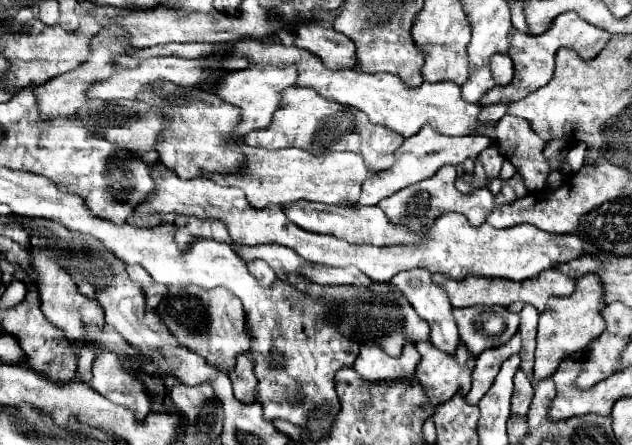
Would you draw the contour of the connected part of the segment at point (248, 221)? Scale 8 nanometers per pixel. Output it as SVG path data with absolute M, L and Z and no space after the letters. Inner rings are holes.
M157 164L153 166L153 176L159 176L163 172L163 178L159 180L159 190L155 196L147 196L141 204L139 210L141 212L175 212L175 214L187 214L187 216L197 216L197 218L219 218L227 224L231 240L235 244L245 244L245 246L255 246L255 244L281 244L287 246L291 250L295 250L303 260L313 262L313 264L323 264L323 266L357 266L361 272L365 272L373 282L389 282L397 272L403 270L411 270L411 268L427 268L433 274L445 274L453 280L463 280L467 274L477 274L477 276L495 276L495 278L509 278L509 280L525 280L525 278L533 278L535 274L541 274L543 270L555 268L559 264L567 264L583 254L597 254L599 250L595 250L595 246L591 246L589 242L583 242L577 234L551 234L551 232L543 232L537 226L531 224L517 224L511 228L493 228L489 224L481 224L481 226L471 226L467 222L467 218L463 218L461 214L455 212L447 212L443 216L439 216L435 220L435 224L431 226L431 232L427 234L425 242L421 244L399 244L399 246L367 246L367 244L349 244L343 242L341 238L335 236L327 236L327 234L313 234L307 232L299 226L295 226L293 222L287 220L287 216L283 214L281 206L267 206L267 208L253 208L243 190L239 188L223 188L219 184L215 184L211 178L195 178L191 182L177 178L177 174L171 174L171 170L167 170L165 166Z

